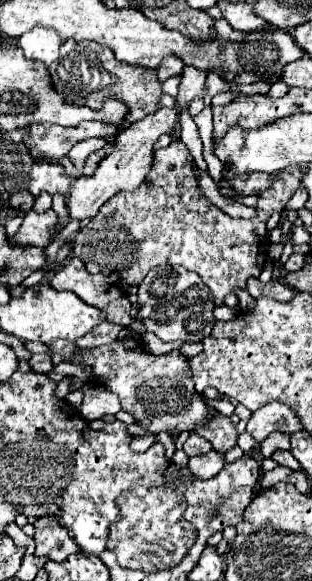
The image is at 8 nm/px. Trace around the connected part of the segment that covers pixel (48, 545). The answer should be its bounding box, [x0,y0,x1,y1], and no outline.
[35,517,79,562]

